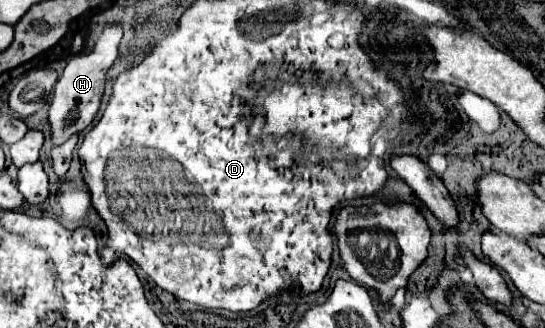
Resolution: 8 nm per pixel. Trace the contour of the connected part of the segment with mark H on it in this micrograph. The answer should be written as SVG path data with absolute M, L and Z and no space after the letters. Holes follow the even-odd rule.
M108 25L104 29L104 33L100 35L96 47L92 49L92 53L84 55L84 57L74 57L62 71L62 75L58 77L56 85L54 85L54 97L48 109L48 127L50 127L50 137L52 137L52 145L58 147L62 145L62 141L68 141L70 135L84 131L96 117L98 109L100 109L100 99L104 95L104 81L106 81L106 71L110 69L110 65L116 61L118 57L118 43L122 39L122 27L120 25ZM78 109L80 117L74 125L64 127L64 117L72 111Z

